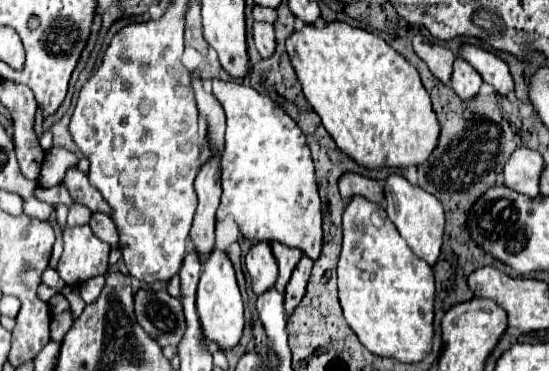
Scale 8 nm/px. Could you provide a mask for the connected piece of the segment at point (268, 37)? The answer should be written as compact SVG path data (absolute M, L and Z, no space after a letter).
M254 23L254 43L262 59L268 59L276 51L276 35L270 23Z

